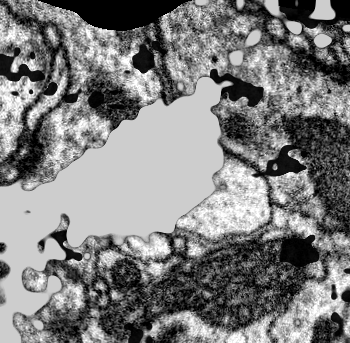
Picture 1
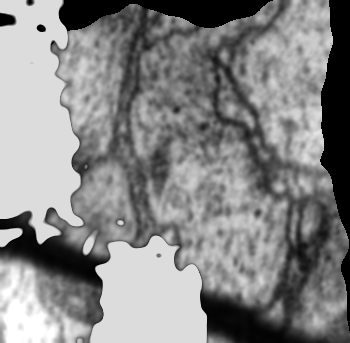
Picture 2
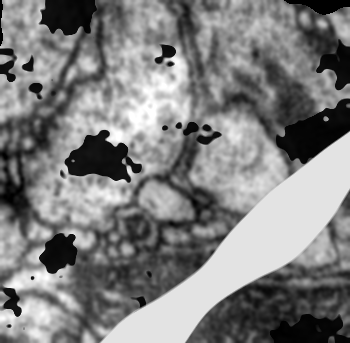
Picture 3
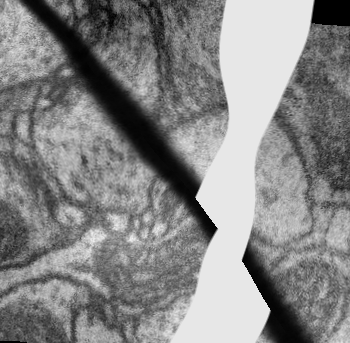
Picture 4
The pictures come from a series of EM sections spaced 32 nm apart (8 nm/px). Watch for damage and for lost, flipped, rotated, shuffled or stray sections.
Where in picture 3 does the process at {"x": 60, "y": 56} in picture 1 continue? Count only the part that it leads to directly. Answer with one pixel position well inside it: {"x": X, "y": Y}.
{"x": 87, "y": 64}

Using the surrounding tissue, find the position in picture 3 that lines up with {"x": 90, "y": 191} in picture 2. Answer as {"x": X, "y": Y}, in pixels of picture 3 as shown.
{"x": 237, "y": 135}

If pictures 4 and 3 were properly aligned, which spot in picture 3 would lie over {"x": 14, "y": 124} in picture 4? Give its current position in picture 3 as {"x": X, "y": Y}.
{"x": 4, "y": 164}

